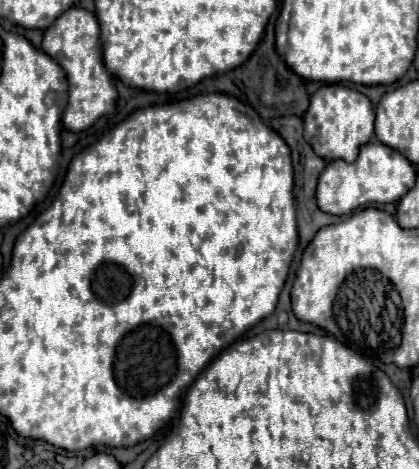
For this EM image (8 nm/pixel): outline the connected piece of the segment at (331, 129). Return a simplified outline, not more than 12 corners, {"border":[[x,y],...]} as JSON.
{"border":[[341,84],[311,96],[305,140],[353,162],[373,138],[369,98]]}

